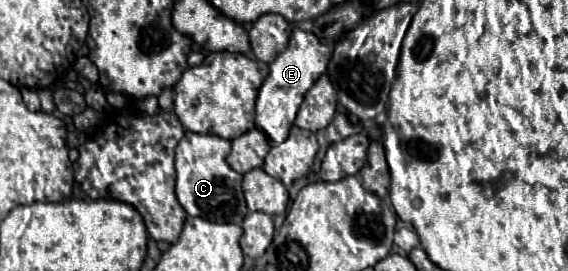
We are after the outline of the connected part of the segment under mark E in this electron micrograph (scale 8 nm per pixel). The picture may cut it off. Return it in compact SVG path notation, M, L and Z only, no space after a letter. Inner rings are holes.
M294 29L286 51L282 51L270 63L270 73L268 73L266 81L262 83L262 87L258 91L258 99L256 99L254 119L256 119L256 125L268 135L268 139L272 139L274 143L282 143L288 137L288 131L296 119L296 111L298 111L300 103L304 101L306 91L326 71L330 53L332 53L332 49L328 45L320 43L320 39L316 35Z

